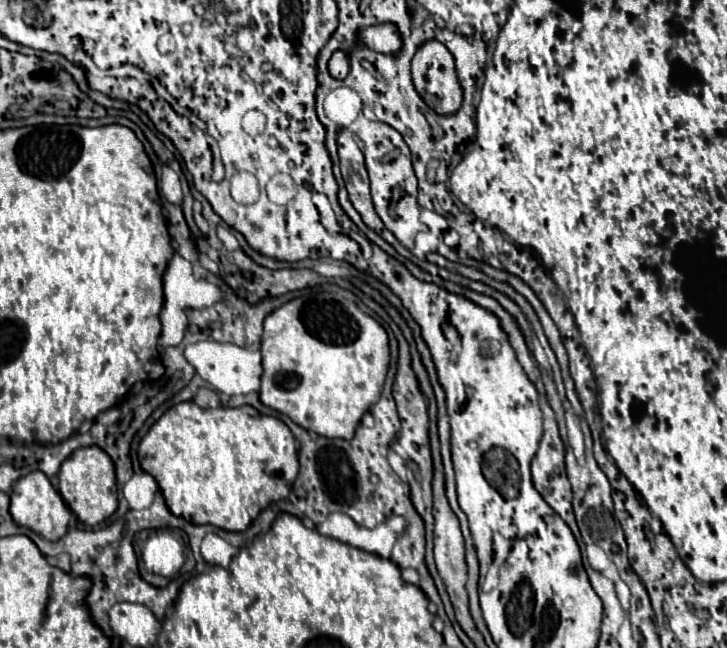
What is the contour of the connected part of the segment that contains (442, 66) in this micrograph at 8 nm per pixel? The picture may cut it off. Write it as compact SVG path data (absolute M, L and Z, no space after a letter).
M426 40L412 58L412 80L418 90L418 94L424 98L424 102L434 108L438 114L454 114L462 104L462 88L458 84L454 58L450 50L438 42L438 40Z

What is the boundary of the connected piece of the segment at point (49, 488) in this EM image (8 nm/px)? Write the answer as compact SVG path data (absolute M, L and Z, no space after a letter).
M30 472L30 474L22 476L22 480L18 480L14 484L10 500L12 500L10 512L12 512L12 518L16 524L28 526L30 530L34 530L36 534L40 534L46 540L60 540L66 534L72 512L66 506L62 494L52 486L52 482L48 480L48 476L44 472Z

